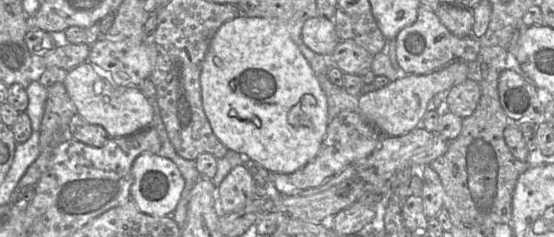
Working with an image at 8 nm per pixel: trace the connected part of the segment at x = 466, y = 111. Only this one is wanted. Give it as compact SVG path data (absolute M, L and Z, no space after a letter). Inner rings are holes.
M467 78L447 91L444 110L461 118L469 117L478 105L480 94L479 85Z

